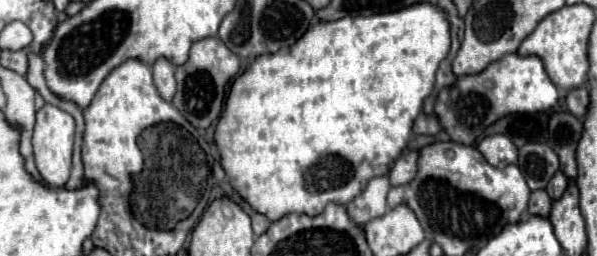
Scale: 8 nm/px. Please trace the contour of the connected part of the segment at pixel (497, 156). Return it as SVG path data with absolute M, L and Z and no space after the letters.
M487 135L477 145L477 149L493 167L507 167L511 163L517 163L517 147L507 135Z

